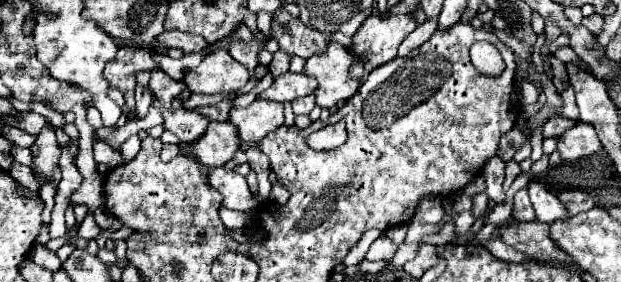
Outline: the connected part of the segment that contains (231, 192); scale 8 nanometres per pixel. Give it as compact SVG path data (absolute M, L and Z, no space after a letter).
M212 167L208 171L208 183L224 197L224 207L234 211L252 211L258 207L256 201L252 201L252 193L246 185L246 179L236 173L234 169Z

